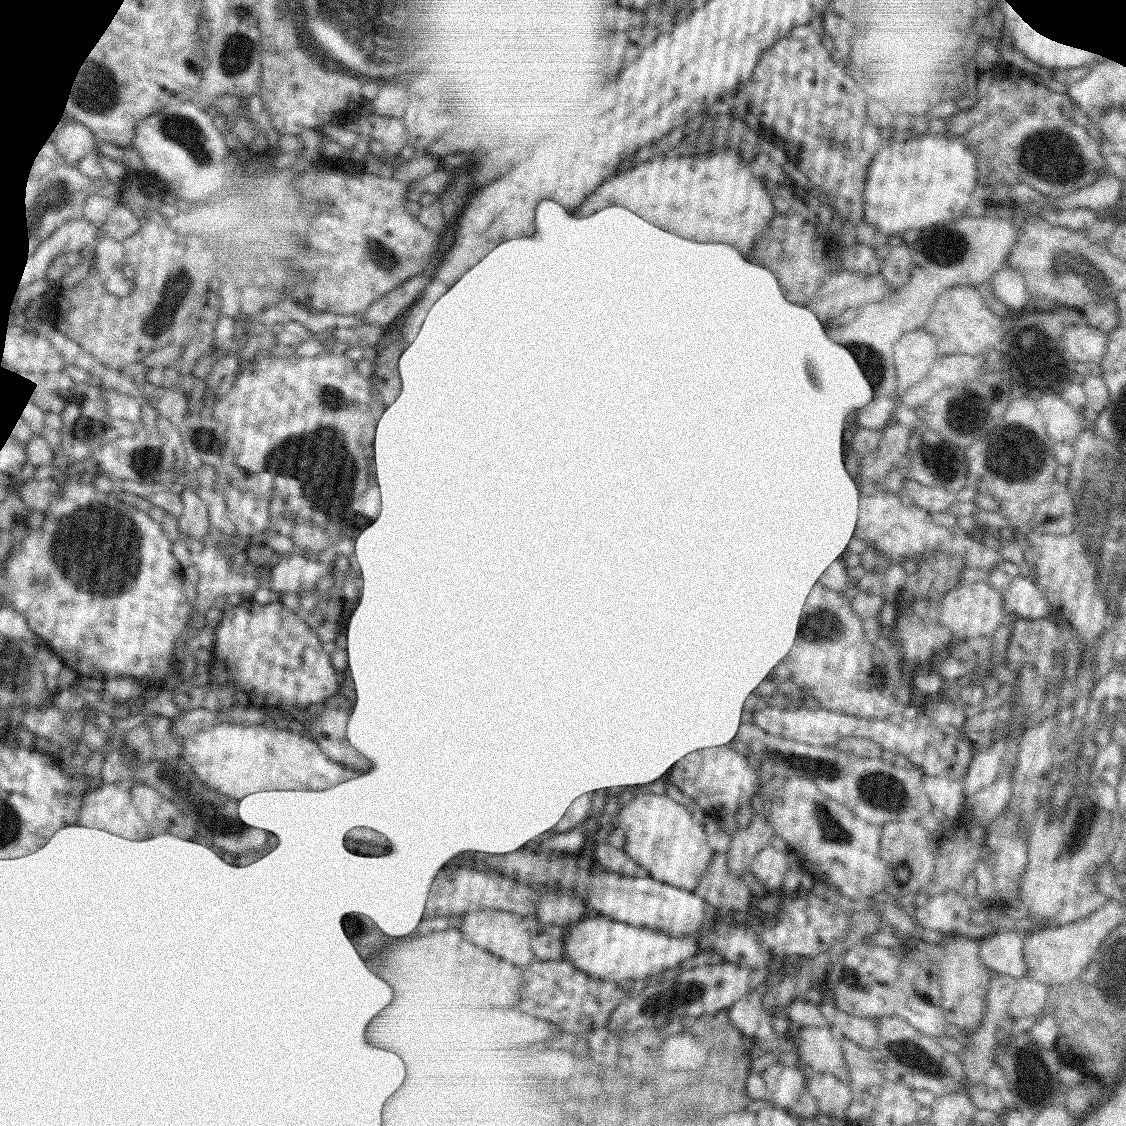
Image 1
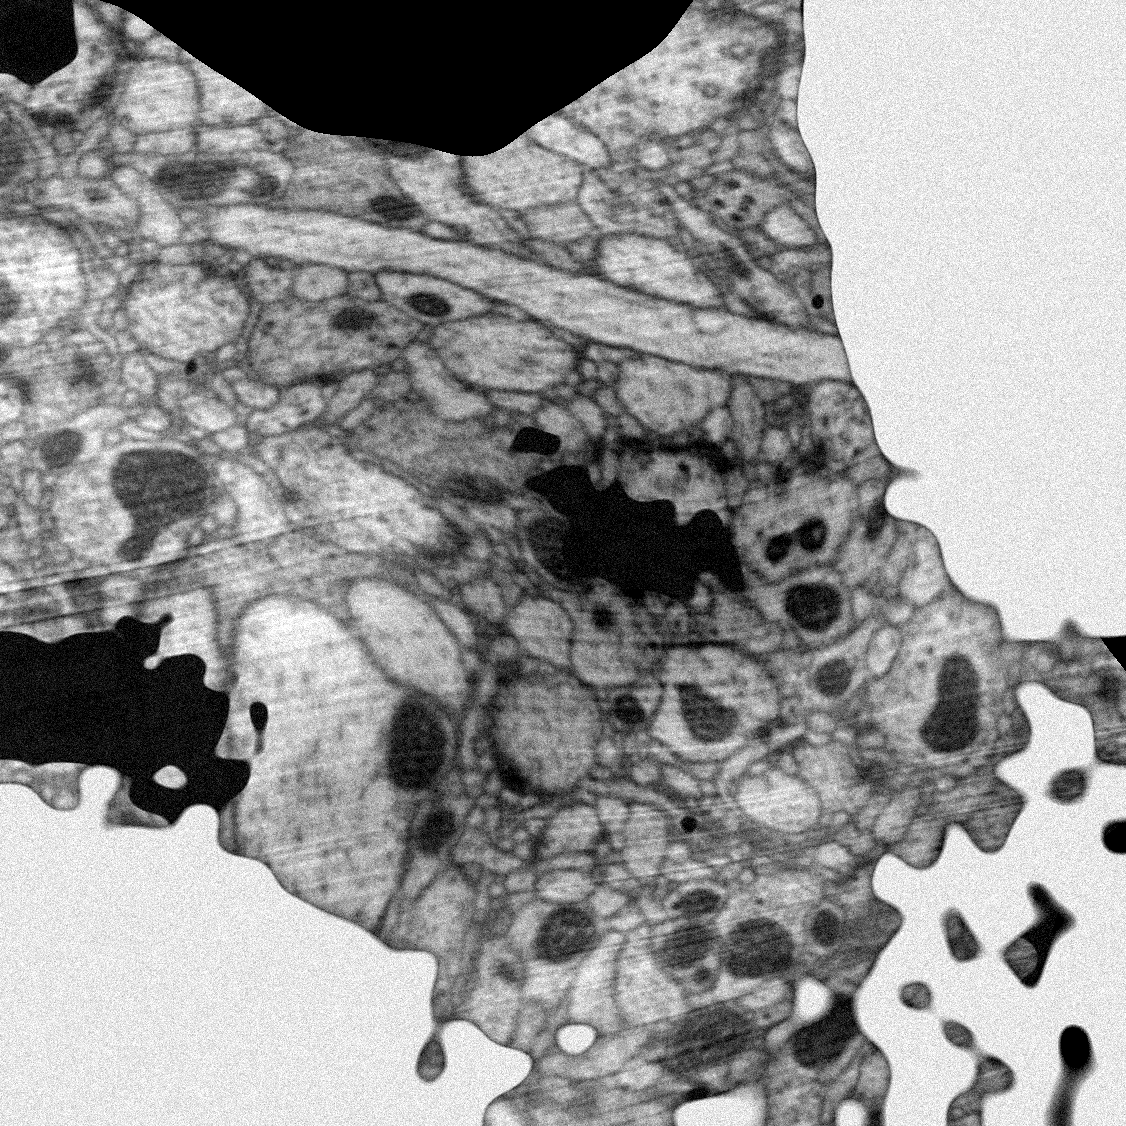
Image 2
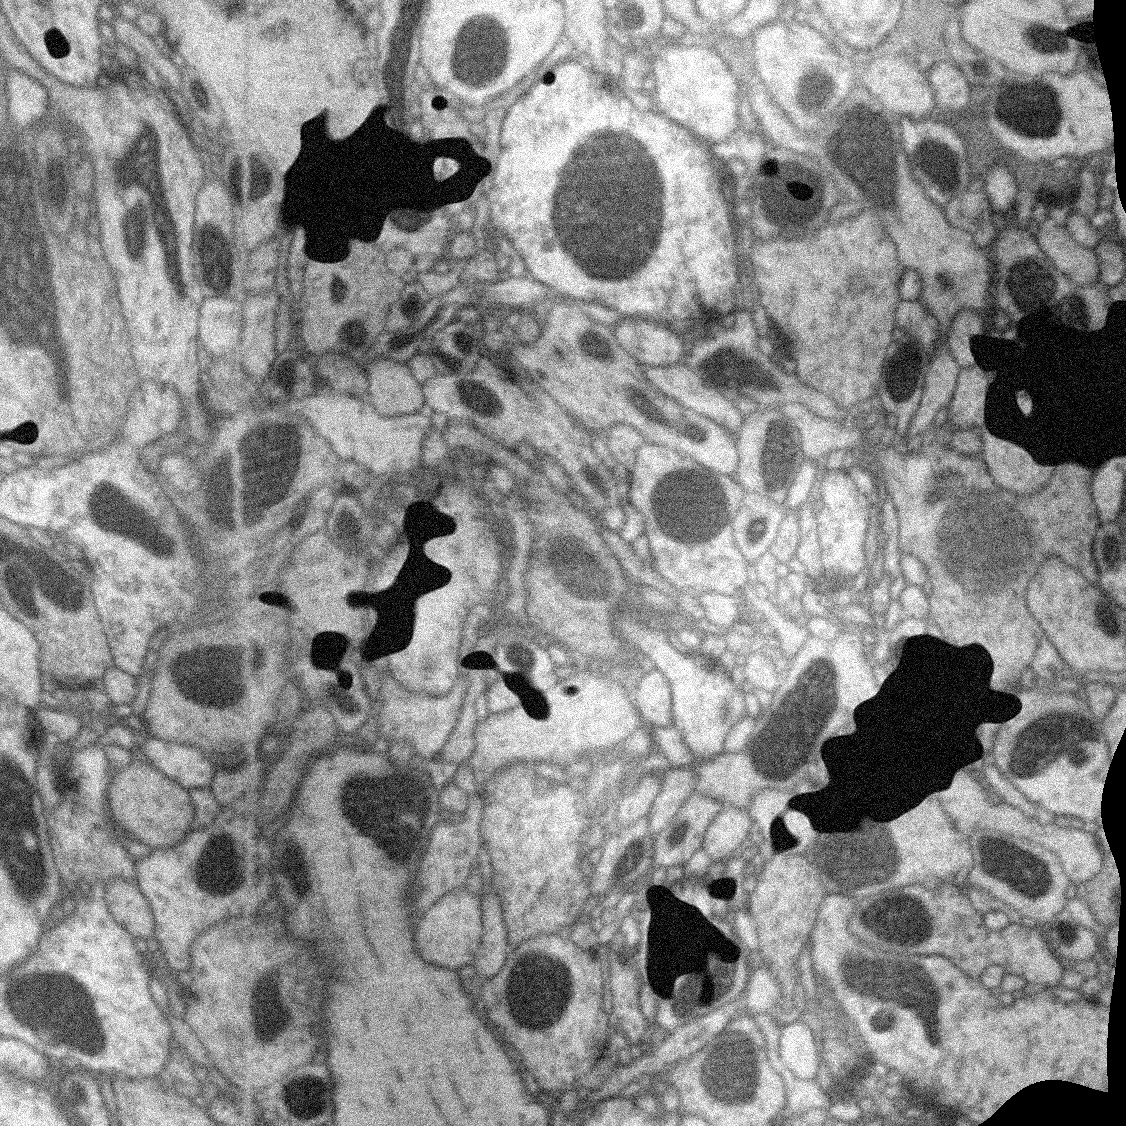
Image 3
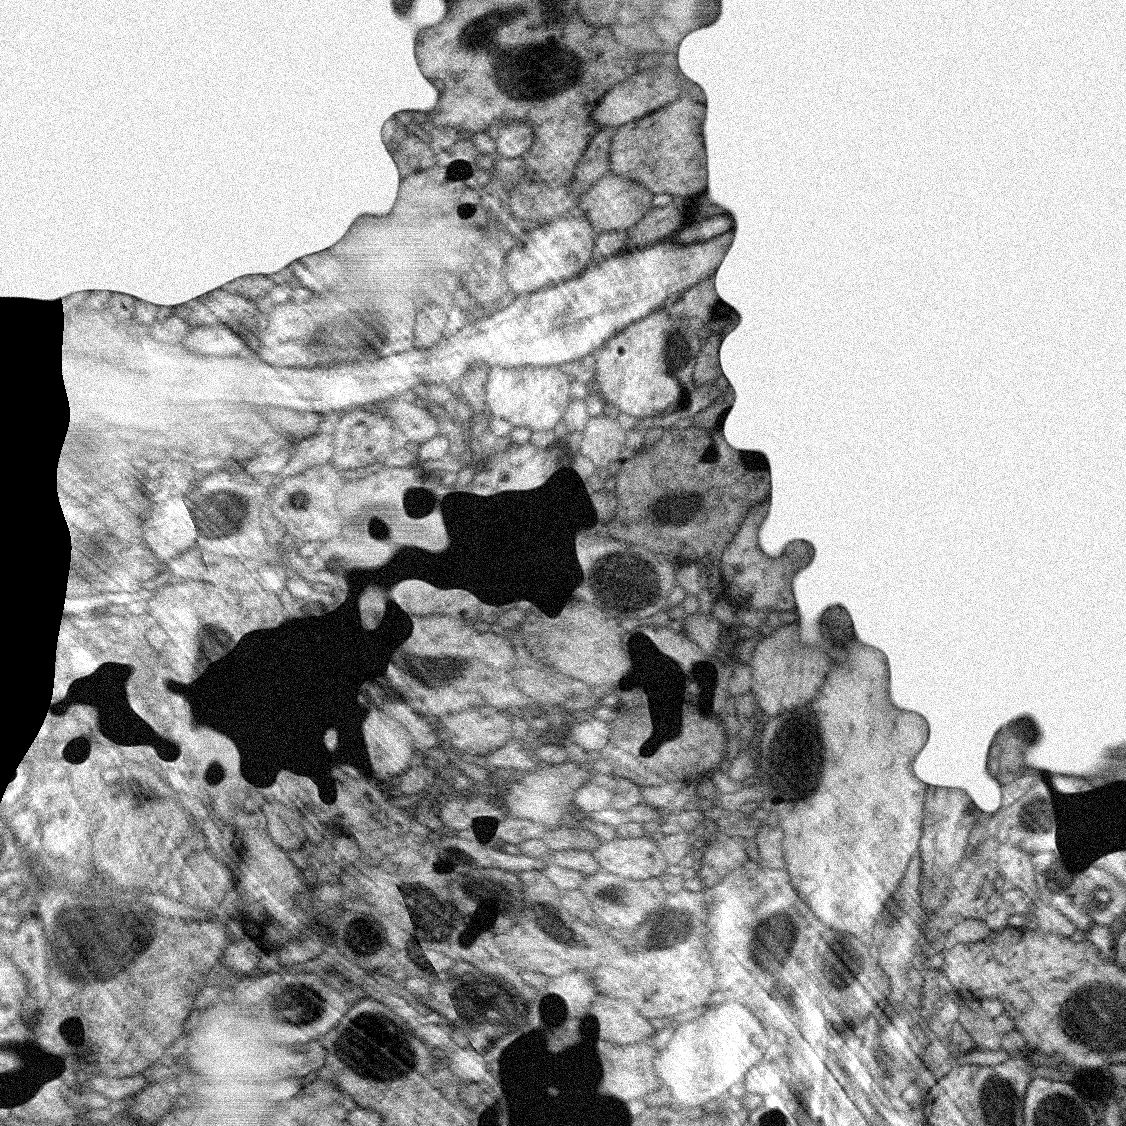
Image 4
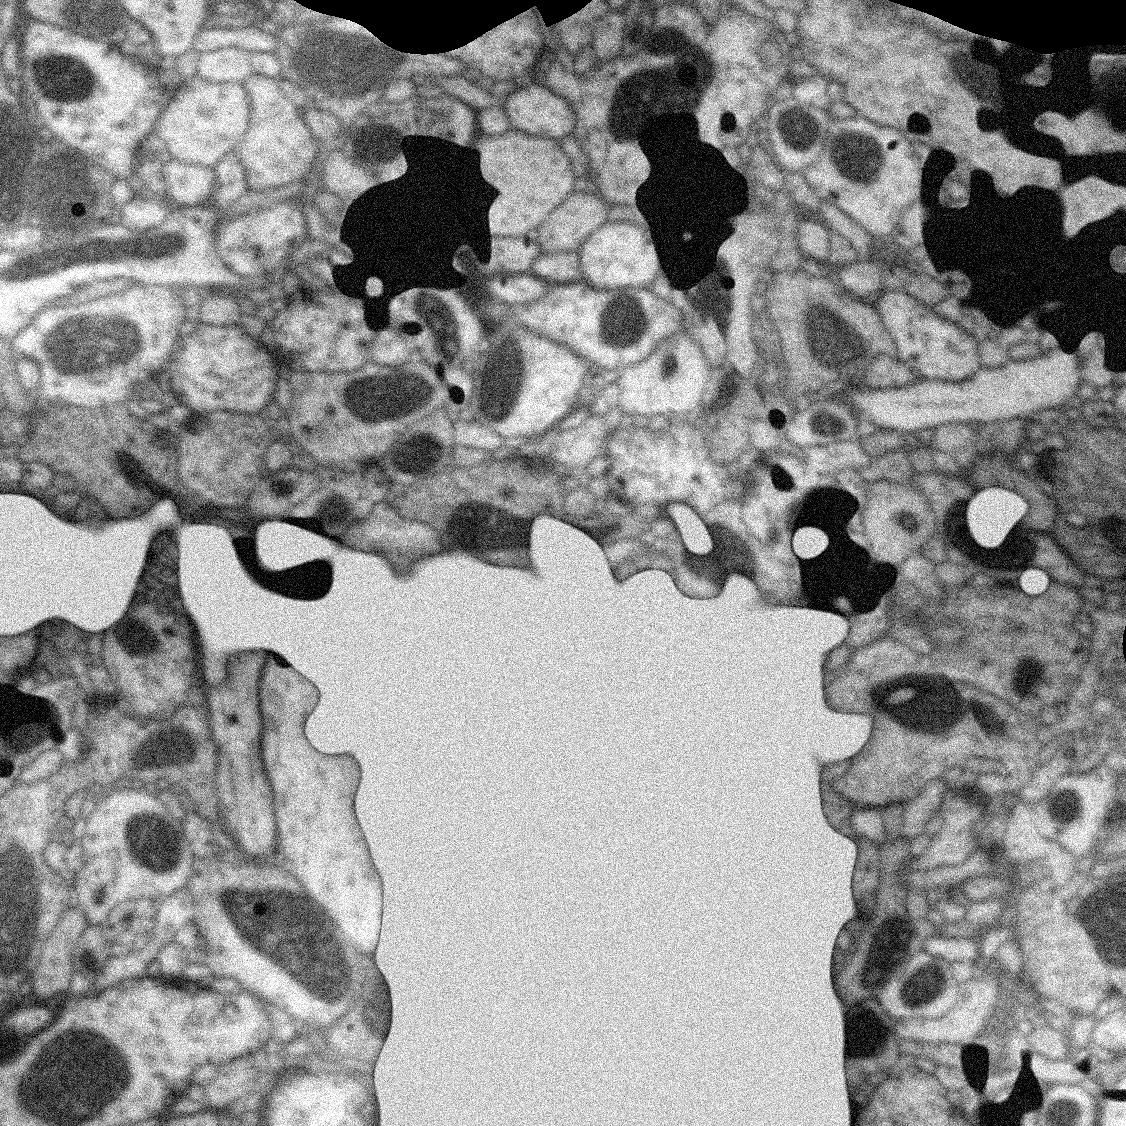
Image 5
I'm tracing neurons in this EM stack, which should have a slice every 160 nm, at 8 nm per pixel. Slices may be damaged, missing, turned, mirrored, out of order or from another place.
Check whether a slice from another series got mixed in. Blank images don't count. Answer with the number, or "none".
3

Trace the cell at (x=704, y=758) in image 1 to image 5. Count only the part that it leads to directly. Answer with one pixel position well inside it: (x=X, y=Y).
(x=676, y=464)

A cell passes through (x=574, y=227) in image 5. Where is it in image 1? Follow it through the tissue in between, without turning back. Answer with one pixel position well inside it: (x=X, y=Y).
(x=505, y=934)

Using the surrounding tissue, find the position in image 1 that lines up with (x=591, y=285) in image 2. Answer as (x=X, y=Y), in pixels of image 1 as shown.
(x=559, y=904)

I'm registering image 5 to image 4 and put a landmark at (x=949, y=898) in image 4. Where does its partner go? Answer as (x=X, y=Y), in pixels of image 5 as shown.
(x=253, y=951)

